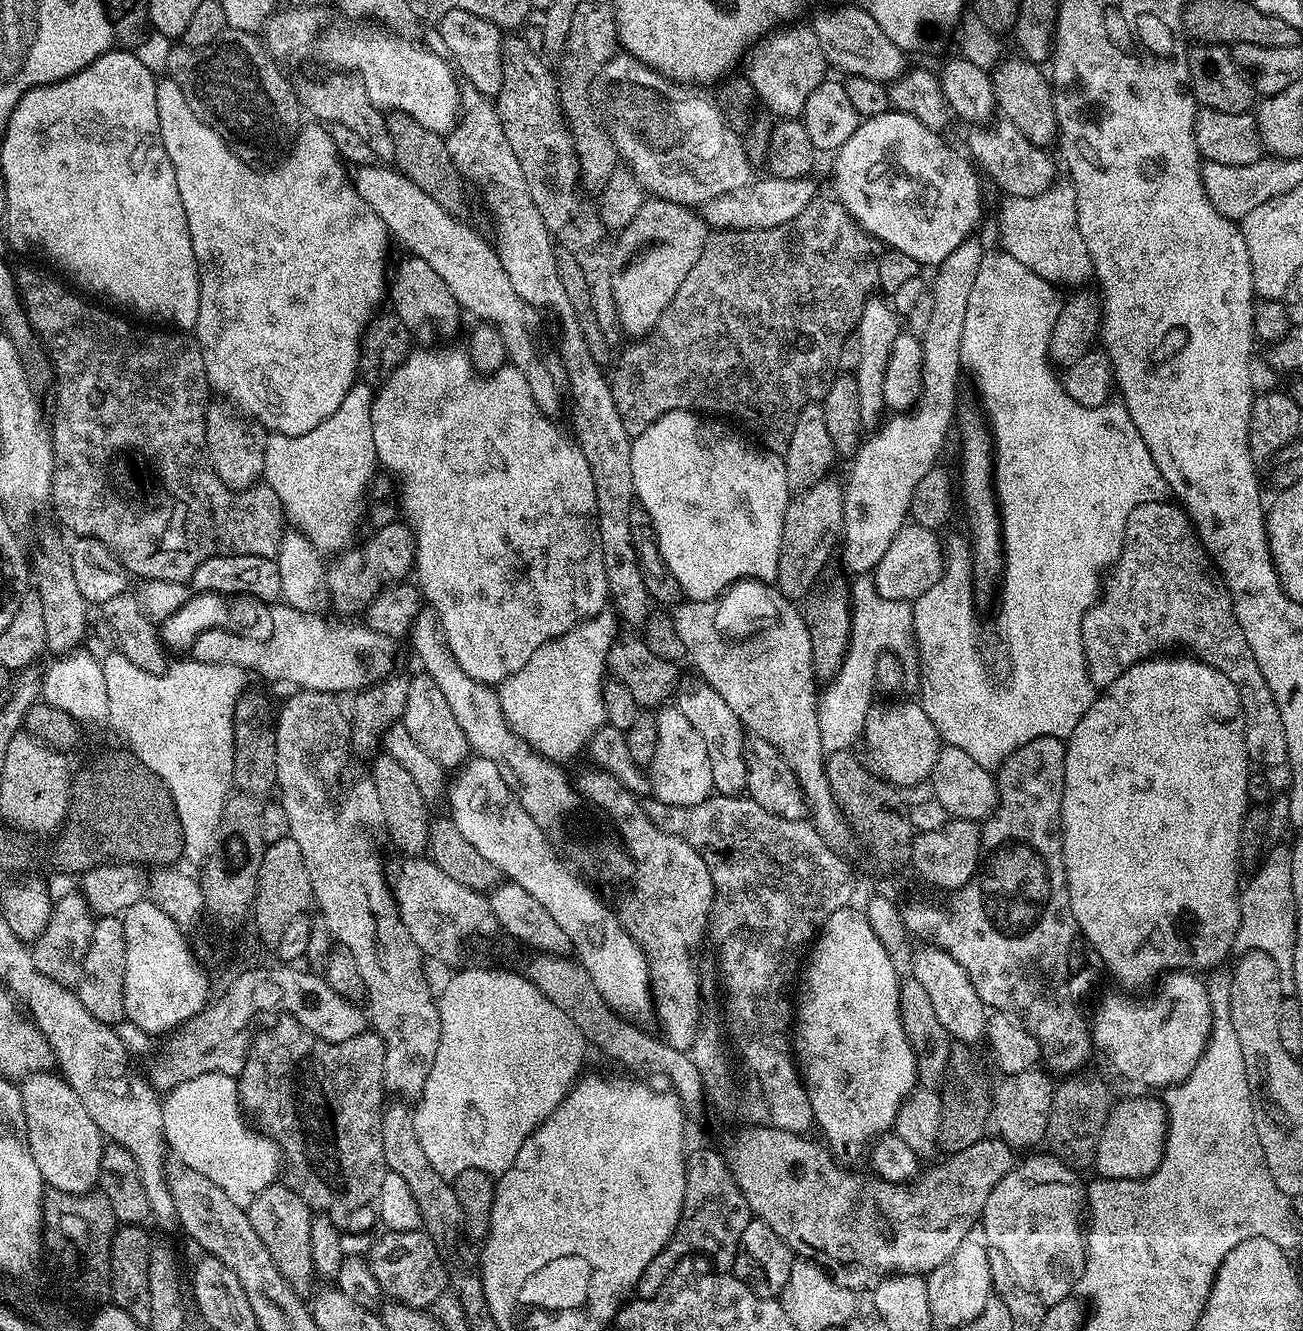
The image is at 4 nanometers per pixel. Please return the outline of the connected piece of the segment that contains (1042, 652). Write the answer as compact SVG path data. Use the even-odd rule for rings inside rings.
M1003 250L989 251L982 258L982 266L978 266L978 278L974 278L974 286L970 290L970 300L967 303L966 322L963 323L961 363L968 372L972 371L972 380L976 383L977 390L980 391L981 402L984 403L985 414L983 415L990 425L996 500L1000 503L1000 518L1004 533L1004 575L998 585L1000 609L996 612L996 661L992 661L980 645L980 620L976 617L978 596L972 583L972 549L963 535L962 537L952 536L949 540L943 541L944 573L942 578L938 578L938 582L934 582L934 586L930 586L930 590L926 590L926 594L922 594L912 604L914 652L915 655L920 655L919 704L929 715L937 734L947 747L957 748L965 754L970 754L970 758L978 762L978 766L989 770L999 769L1000 764L1006 758L1010 758L1010 754L1014 754L1014 750L1026 746L1026 742L1034 742L1034 738L1039 736L1067 738L1074 730L1074 726L1082 722L1082 714L1090 710L1090 706L1098 695L1098 689L1093 684L1086 666L1084 643L1082 642L1082 618L1100 599L1102 577L1106 570L1111 569L1121 557L1124 534L1128 528L1128 519L1132 511L1151 500L1164 500L1166 496L1166 485L1162 474L1158 466L1154 466L1154 458L1150 458L1150 450L1146 450L1146 442L1142 442L1142 434L1138 434L1123 403L1109 402L1097 408L1087 408L1074 402L1074 398L1070 398L1070 394L1064 392L1064 381L1048 358L1050 334L1054 330L1054 322L1058 318L1062 303L1061 297L1056 297L1056 293L1058 293L1057 289L1050 281L1043 280L1038 274L1034 274L1034 271L1027 269L1010 254Z

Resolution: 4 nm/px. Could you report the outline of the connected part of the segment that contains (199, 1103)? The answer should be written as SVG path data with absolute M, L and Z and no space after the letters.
M208 1073L188 1079L165 1095L162 1106L165 1143L175 1159L220 1186L239 1208L246 1210L262 1190L279 1179L284 1166L283 1152L276 1140L264 1133L258 1133L248 1123L240 1104L239 1083L235 1077Z

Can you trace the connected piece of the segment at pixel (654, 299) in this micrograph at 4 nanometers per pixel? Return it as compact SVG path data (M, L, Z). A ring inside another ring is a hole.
M659 198L645 199L638 214L634 214L630 221L630 226L626 226L615 237L612 250L612 293L614 306L618 310L620 330L625 337L647 336L666 306L670 306L674 294L678 294L678 286L682 286L686 274L690 274L690 266L698 262L698 254L702 254L702 246L708 241L709 235L710 229L704 223L703 215L689 205L675 204Z

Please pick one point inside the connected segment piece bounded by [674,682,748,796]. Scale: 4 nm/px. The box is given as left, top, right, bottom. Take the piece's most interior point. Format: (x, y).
(721, 729)

